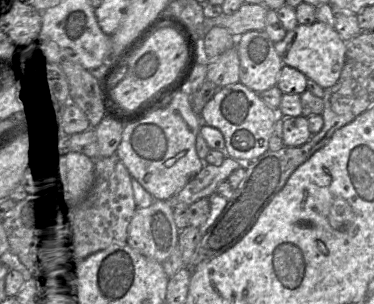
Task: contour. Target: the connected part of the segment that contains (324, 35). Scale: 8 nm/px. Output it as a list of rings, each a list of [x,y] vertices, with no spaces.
[[[315,21],[309,25],[298,24],[291,31],[287,31],[283,40],[274,45],[284,65],[297,69],[323,89],[338,81],[345,64],[346,42],[340,38],[333,26],[326,23]]]

